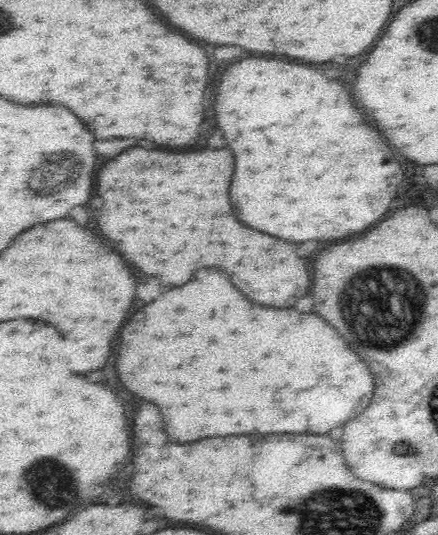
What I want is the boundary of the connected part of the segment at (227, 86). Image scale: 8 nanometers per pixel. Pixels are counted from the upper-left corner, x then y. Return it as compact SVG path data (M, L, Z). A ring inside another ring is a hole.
M250 57L250 59L242 59L242 61L232 63L222 73L222 79L220 79L220 85L216 91L216 99L214 99L214 111L216 111L218 127L222 129L222 133L226 137L226 145L234 151L234 159L236 159L236 169L234 169L232 185L230 185L230 199L232 199L234 213L236 213L238 221L242 221L244 225L248 225L256 231L280 237L284 241L294 241L294 243L306 243L312 239L314 241L344 239L348 235L366 231L370 225L378 223L384 217L384 213L390 209L390 201L396 195L398 183L404 179L402 169L392 155L392 149L380 139L380 135L376 135L376 131L372 131L368 127L362 113L352 105L350 97L346 97L344 85L340 85L338 81L324 79L316 69L310 69L306 65L284 63L284 61L262 59L262 57Z

